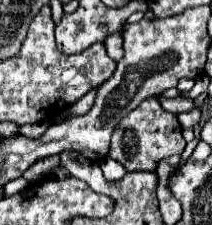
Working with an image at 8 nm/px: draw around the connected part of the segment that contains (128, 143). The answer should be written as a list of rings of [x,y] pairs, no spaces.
[[[149,98],[115,126],[115,132],[111,136],[109,156],[119,164],[123,164],[127,172],[135,172],[135,170],[155,172],[157,164],[163,158],[181,154],[185,150],[185,144],[187,142],[181,136],[181,124],[177,122],[177,116],[163,110],[157,98]]]

